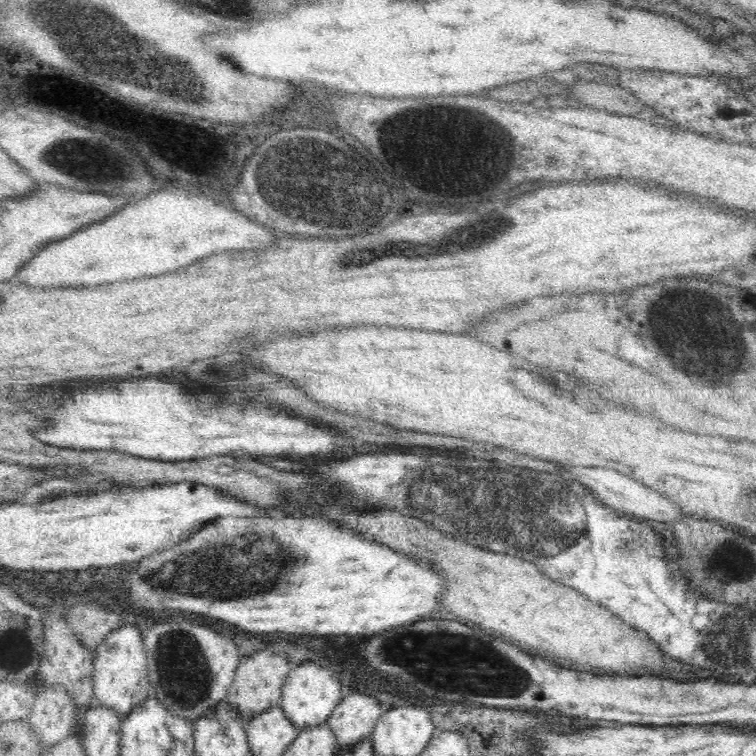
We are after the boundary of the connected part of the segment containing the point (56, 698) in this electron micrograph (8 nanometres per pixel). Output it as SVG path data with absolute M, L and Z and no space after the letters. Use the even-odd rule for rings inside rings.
M35 685L36 700L27 721L39 740L46 748L50 748L78 730L81 710L64 687Z

